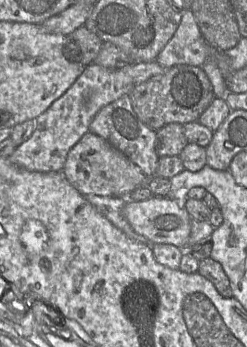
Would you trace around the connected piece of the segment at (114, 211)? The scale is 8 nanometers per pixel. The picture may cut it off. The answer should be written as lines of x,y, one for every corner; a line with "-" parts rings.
87,195
85,198
114,226
123,231
128,237
140,243
149,244
149,240
145,236
135,232
122,214
122,210
126,202
129,201
127,198
103,197
97,195

